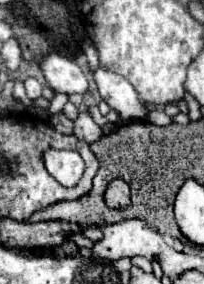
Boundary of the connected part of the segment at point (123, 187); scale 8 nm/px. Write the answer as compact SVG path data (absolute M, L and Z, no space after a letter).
M120 178L112 180L106 188L106 204L110 208L126 208L130 204L130 186Z

